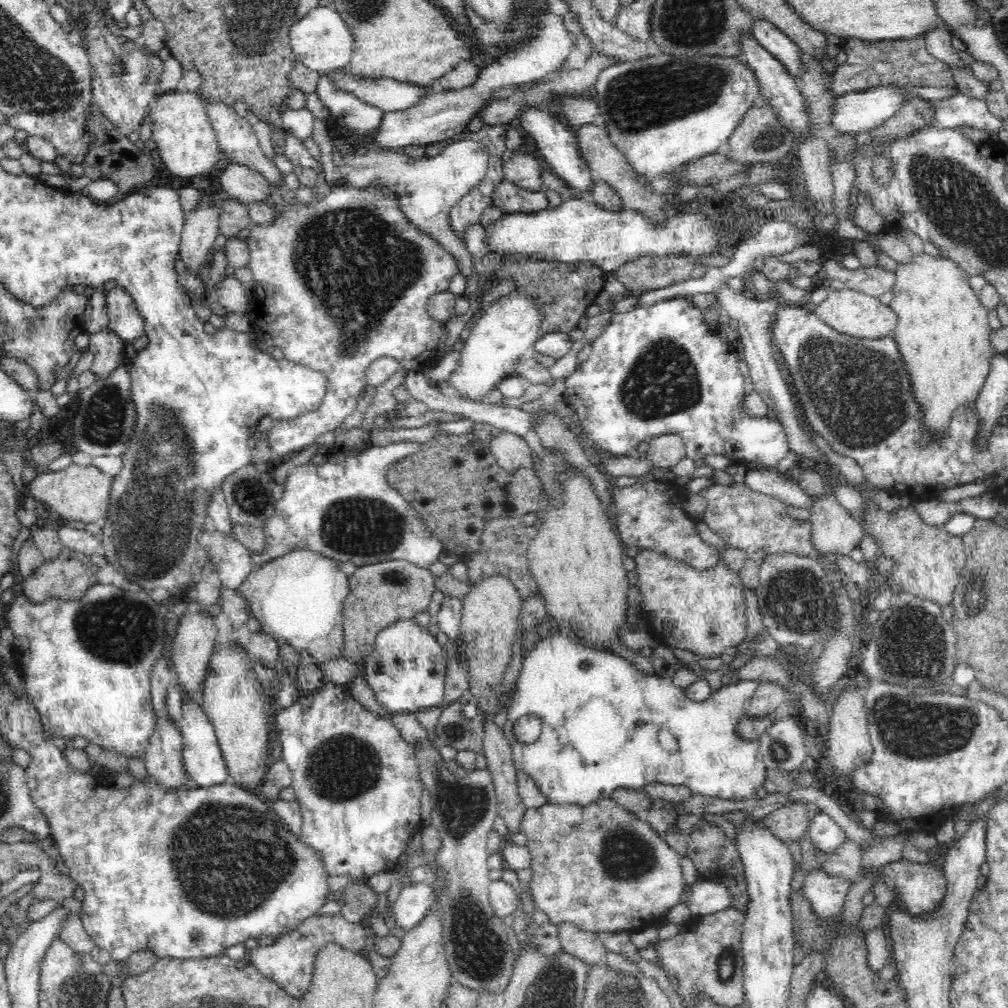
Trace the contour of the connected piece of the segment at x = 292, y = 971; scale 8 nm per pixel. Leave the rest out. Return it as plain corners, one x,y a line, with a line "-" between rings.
316,914
302,921
294,930
284,933
273,944
258,945
248,950
247,963
251,963
260,974
286,990
290,997
298,1000
308,991
315,968
315,955
324,943
340,943
353,950
364,950
366,928
360,923
348,922
341,914
329,916

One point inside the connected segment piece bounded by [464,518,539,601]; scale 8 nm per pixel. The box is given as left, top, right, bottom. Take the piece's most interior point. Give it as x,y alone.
504,546

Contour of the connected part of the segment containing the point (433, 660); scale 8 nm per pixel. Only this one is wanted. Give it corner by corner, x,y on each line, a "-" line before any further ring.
398,619
377,635
374,650
364,662
365,679
389,715
436,709
444,702
446,650
430,633
429,628
420,627
412,619

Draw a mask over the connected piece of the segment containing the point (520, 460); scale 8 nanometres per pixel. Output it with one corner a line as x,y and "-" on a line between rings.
500,430
501,433
490,442
490,448
497,462
502,467
522,467
530,466
530,452
526,441
522,436

